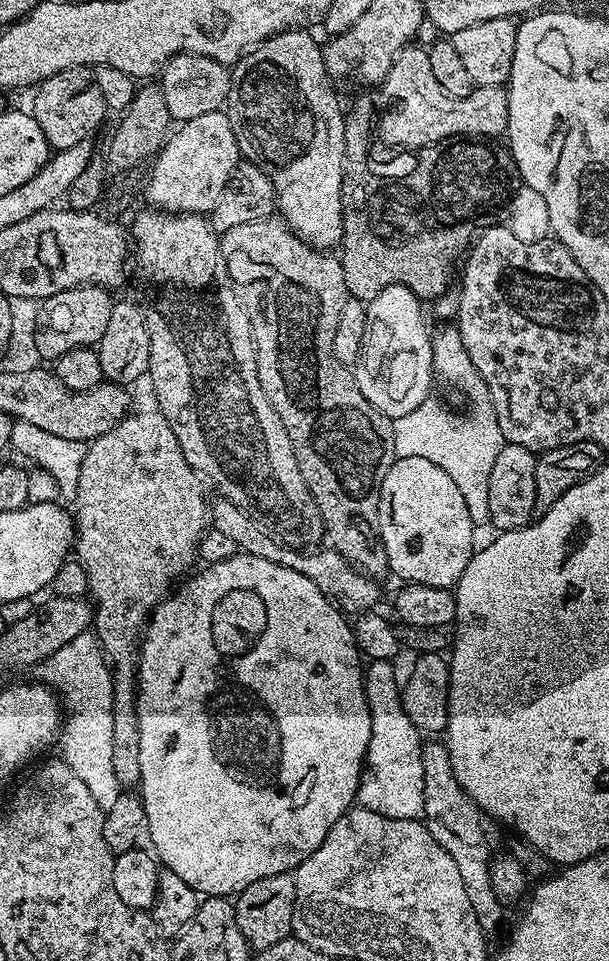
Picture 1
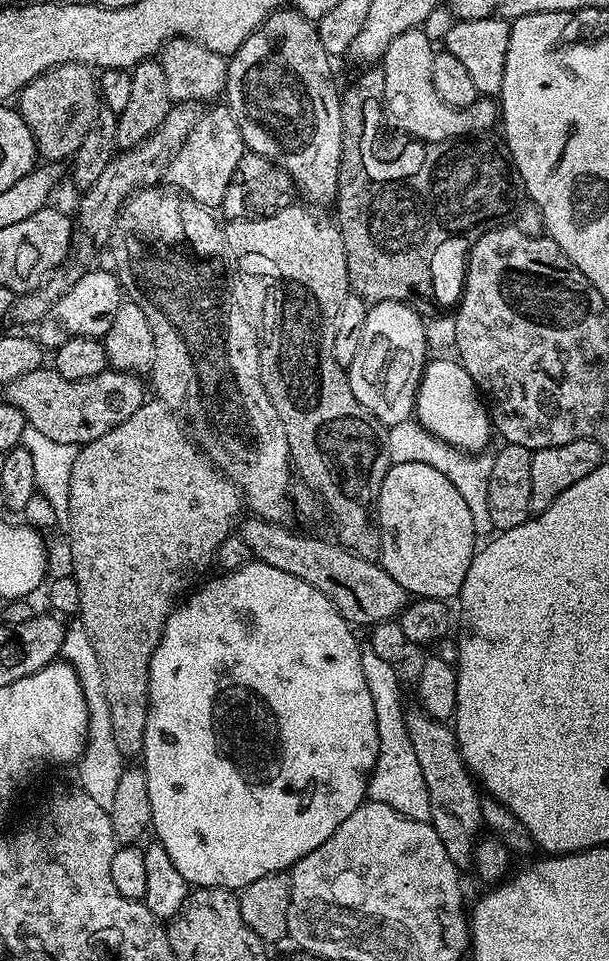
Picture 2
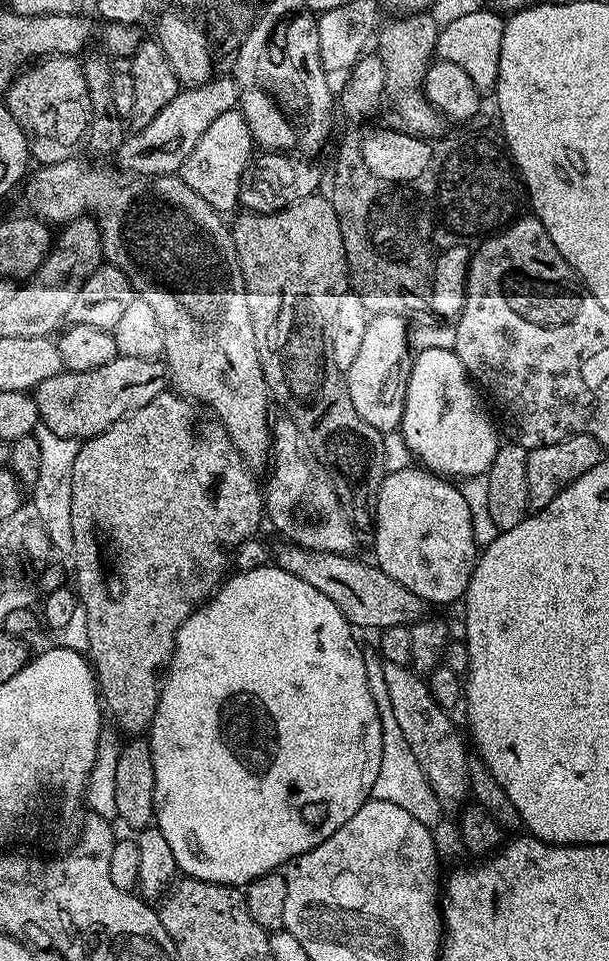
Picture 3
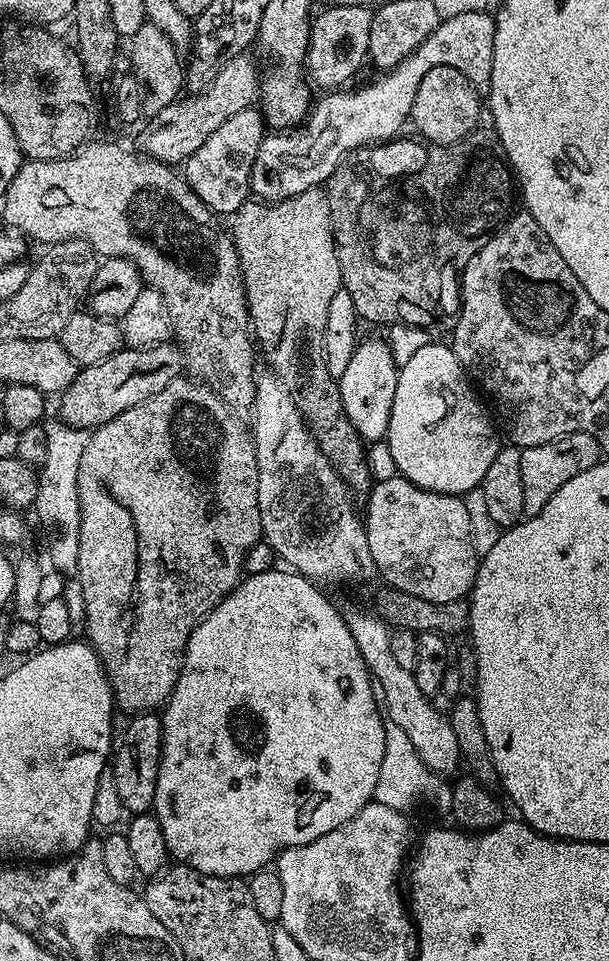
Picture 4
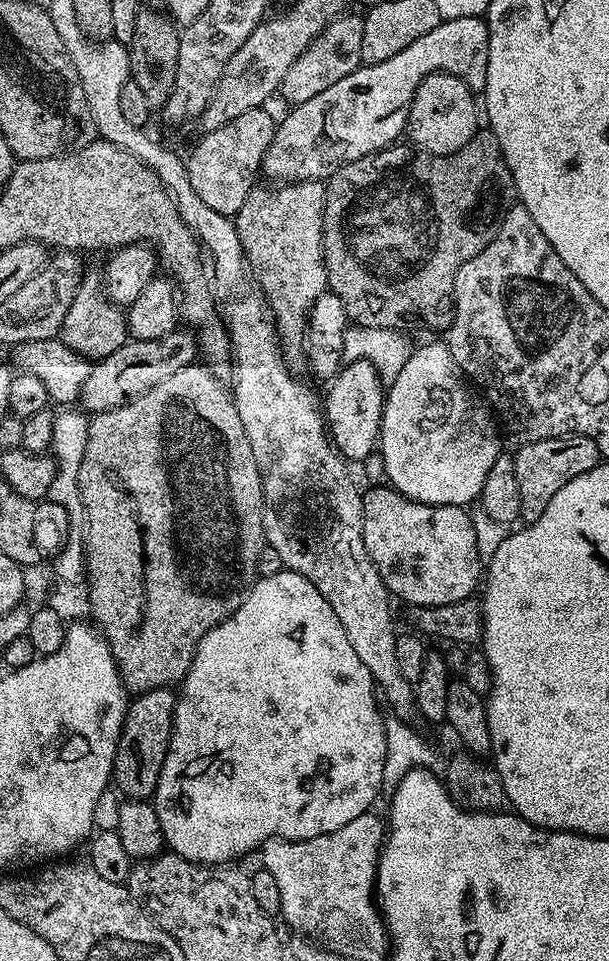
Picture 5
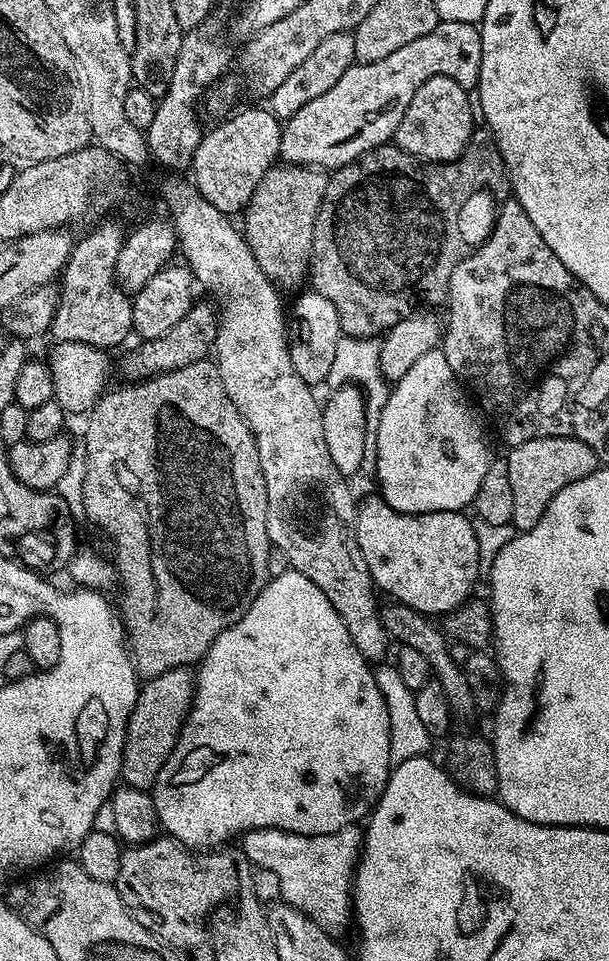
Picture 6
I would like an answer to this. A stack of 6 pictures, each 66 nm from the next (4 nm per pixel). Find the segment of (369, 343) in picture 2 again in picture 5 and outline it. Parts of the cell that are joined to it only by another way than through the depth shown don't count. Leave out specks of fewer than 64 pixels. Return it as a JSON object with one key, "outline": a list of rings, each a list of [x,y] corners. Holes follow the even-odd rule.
{"outline":[[[353,360],[345,363],[343,367],[341,367],[340,373],[332,379],[329,388],[332,389],[329,390],[328,397],[326,397],[325,400],[322,400],[322,415],[326,421],[327,431],[330,433],[330,439],[337,453],[339,453],[345,461],[353,462],[352,460],[356,460],[356,462],[362,462],[371,452],[377,451],[378,448],[378,441],[380,438],[380,419],[384,413],[384,398],[386,395],[385,385],[382,383],[379,374],[376,373],[376,367],[374,367],[369,360]]]}

